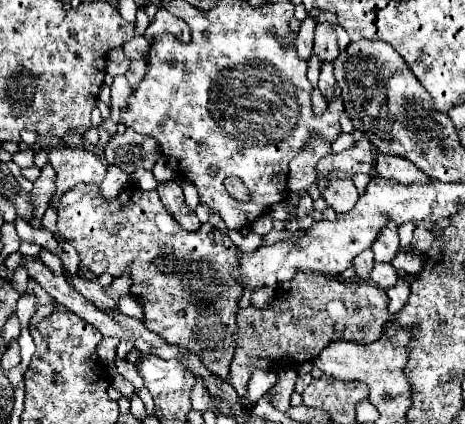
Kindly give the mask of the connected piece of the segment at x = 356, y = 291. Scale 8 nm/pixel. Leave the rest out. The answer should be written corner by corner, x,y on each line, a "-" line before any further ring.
299,271
291,281
285,281
277,287
275,299
267,309
239,309
239,329
235,339
237,347
231,361
229,383
243,399
255,369
267,369
273,373
297,369
301,363
315,361
329,343
339,339
373,343
377,337
381,337
383,325
389,319
387,305
389,297
381,287
355,279
345,281
313,271

